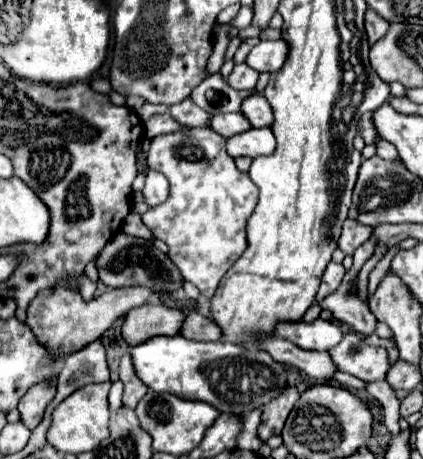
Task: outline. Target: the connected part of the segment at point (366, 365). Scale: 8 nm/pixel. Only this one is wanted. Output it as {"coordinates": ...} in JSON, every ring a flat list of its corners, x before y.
{"coordinates":[[347,332,335,348,329,348,329,356,337,370,353,374,363,382,383,380,391,368,387,350,365,344,365,338,357,332]]}

